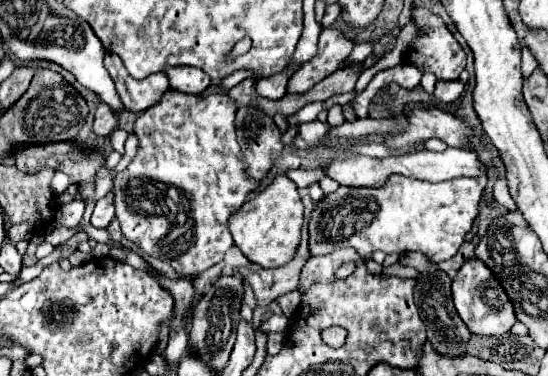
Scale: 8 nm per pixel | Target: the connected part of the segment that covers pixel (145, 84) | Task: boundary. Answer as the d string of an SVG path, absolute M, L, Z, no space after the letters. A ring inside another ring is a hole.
M115 53L105 55L105 67L107 67L111 79L115 81L115 87L117 87L117 93L119 93L123 105L129 111L139 113L139 111L149 109L151 105L155 105L161 99L165 89L169 89L169 81L167 81L165 73L153 73L145 79L133 79L127 73L123 61Z

